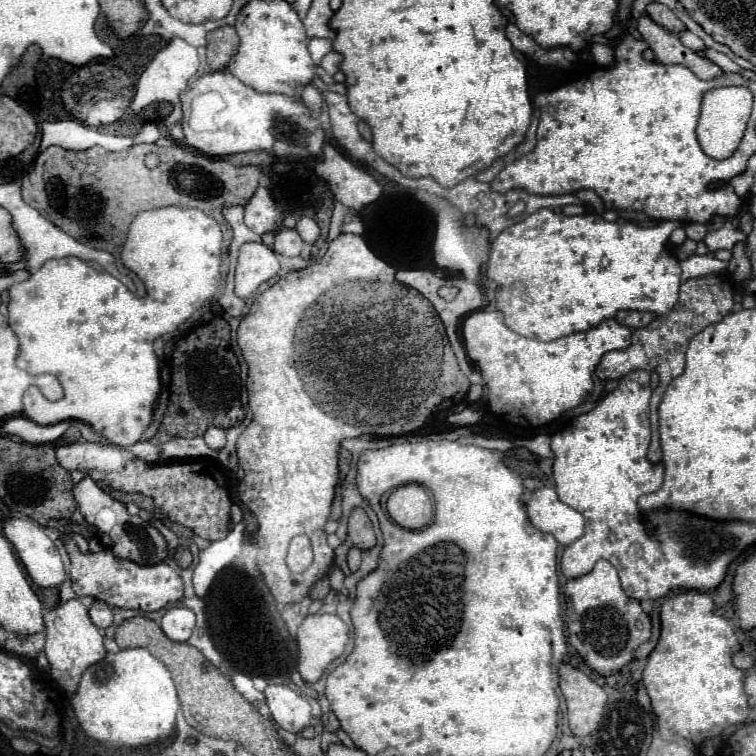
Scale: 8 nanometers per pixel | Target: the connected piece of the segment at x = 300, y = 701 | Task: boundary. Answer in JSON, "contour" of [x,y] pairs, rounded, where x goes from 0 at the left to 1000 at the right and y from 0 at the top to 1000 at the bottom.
{"contour":[[[357,905],[349,913],[349,921],[357,944],[370,963],[394,971],[399,963],[410,960],[410,931],[399,918],[384,913],[376,905]]]}

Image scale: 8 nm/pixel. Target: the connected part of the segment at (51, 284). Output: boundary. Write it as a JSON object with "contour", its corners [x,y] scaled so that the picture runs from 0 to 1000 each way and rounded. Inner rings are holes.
{"contour":[[[204,275],[204,278],[193,278],[193,280],[185,280],[175,296],[172,296],[172,304],[169,304],[169,317],[164,323],[164,331],[161,331],[161,347],[169,357],[175,357],[190,376],[193,376],[193,394],[183,394],[177,392],[175,386],[169,386],[169,381],[153,370],[151,365],[140,362],[140,360],[130,360],[124,357],[122,352],[116,352],[111,344],[106,341],[82,341],[82,344],[63,344],[50,360],[45,360],[34,373],[26,373],[26,376],[19,376],[13,381],[13,399],[11,399],[11,421],[13,421],[13,431],[16,437],[21,439],[24,450],[26,450],[26,468],[24,468],[24,487],[34,489],[37,495],[71,495],[82,511],[85,511],[85,526],[77,529],[77,532],[66,532],[66,529],[58,529],[56,519],[50,513],[37,513],[34,516],[34,524],[32,524],[32,550],[45,556],[48,561],[77,561],[82,556],[108,556],[114,561],[119,561],[127,571],[132,571],[140,582],[146,582],[148,587],[156,587],[156,590],[177,590],[185,579],[188,579],[188,571],[196,566],[198,556],[201,556],[201,540],[204,540],[204,532],[209,526],[213,516],[212,503],[212,479],[201,463],[201,450],[220,442],[220,439],[228,439],[233,437],[241,426],[246,426],[275,394],[280,394],[288,384],[288,376],[291,376],[291,336],[294,336],[294,307],[291,307],[291,299],[288,294],[280,288],[280,286],[272,286],[267,278],[259,278],[259,275]]]}

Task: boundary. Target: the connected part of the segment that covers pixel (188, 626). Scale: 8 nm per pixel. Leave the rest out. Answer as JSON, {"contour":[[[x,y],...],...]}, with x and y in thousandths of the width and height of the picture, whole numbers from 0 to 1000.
{"contour":[[[230,802],[225,807],[220,807],[220,812],[214,815],[214,833],[220,836],[220,841],[225,847],[233,849],[246,849],[259,828],[259,812],[251,804],[243,802]]]}

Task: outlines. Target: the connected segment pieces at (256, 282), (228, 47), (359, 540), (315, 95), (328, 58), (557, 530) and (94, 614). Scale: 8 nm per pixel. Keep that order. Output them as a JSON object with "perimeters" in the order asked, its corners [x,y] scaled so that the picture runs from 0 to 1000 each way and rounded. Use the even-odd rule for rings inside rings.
{"perimeters":[[[[325,320],[317,328],[312,349],[312,392],[328,394],[341,378],[362,368],[370,357],[370,347],[357,325],[349,320]]],[[[294,34],[294,37],[286,37],[280,40],[275,48],[275,87],[288,95],[288,93],[296,93],[302,79],[310,74],[312,63],[315,63],[315,45],[310,40],[310,34]]],[[[468,672],[463,685],[460,685],[460,709],[458,709],[458,717],[444,728],[447,738],[455,738],[455,733],[458,733],[458,728],[463,722],[474,722],[479,728],[487,728],[495,720],[497,720],[497,709],[495,709],[489,685],[484,683],[484,677],[479,672]]],[[[402,114],[399,116],[399,135],[415,148],[415,153],[423,151],[423,143],[426,143],[426,124],[415,116],[415,114]]],[[[437,69],[437,71],[431,71],[429,77],[426,77],[426,82],[423,82],[423,87],[431,93],[431,98],[437,98],[437,101],[442,101],[444,95],[447,95],[447,87],[450,87],[450,71],[444,71],[444,69]]],[[[717,643],[690,653],[698,688],[714,704],[730,706],[743,722],[757,720],[772,706],[772,683],[743,667],[733,646]]],[[[127,794],[119,802],[119,817],[130,831],[143,831],[148,825],[148,804],[140,796]]]]}

